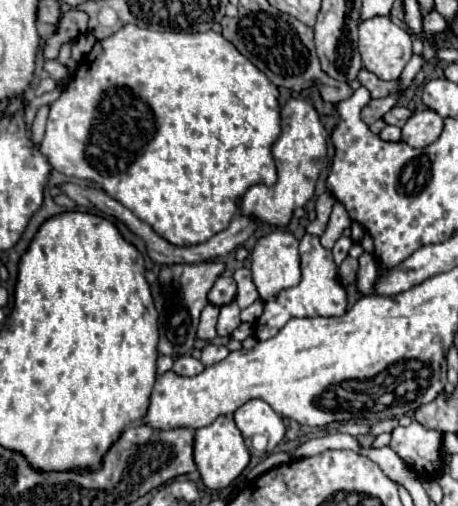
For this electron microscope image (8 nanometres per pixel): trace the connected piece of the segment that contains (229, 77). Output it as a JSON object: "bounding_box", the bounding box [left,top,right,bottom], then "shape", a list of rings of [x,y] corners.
{"bounding_box":[41,25,279,245],"shape":[[[123,25],[115,35],[97,41],[87,57],[81,59],[73,79],[67,89],[51,103],[47,117],[45,137],[41,141],[41,153],[47,157],[49,165],[67,177],[87,179],[103,187],[113,199],[131,209],[143,223],[149,223],[163,239],[173,245],[199,245],[209,241],[215,233],[229,227],[229,221],[237,213],[239,201],[251,185],[275,185],[277,171],[271,157],[271,145],[279,137],[279,91],[247,57],[241,57],[233,43],[229,43],[221,33],[169,33],[169,31],[149,31],[137,25]]]}

